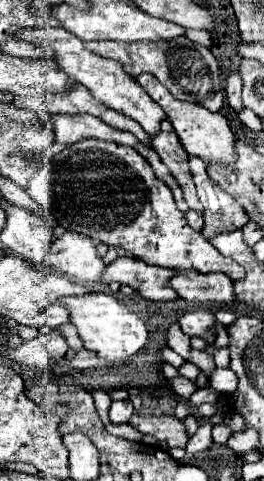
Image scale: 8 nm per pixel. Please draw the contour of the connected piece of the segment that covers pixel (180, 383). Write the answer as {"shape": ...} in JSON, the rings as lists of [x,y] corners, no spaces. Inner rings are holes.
{"shape":[[[175,377],[175,379],[171,379],[169,381],[171,385],[173,385],[173,389],[177,391],[177,395],[181,397],[181,399],[189,399],[197,389],[199,389],[199,385],[197,385],[197,381],[191,381],[191,379],[187,379],[187,377]]]}

